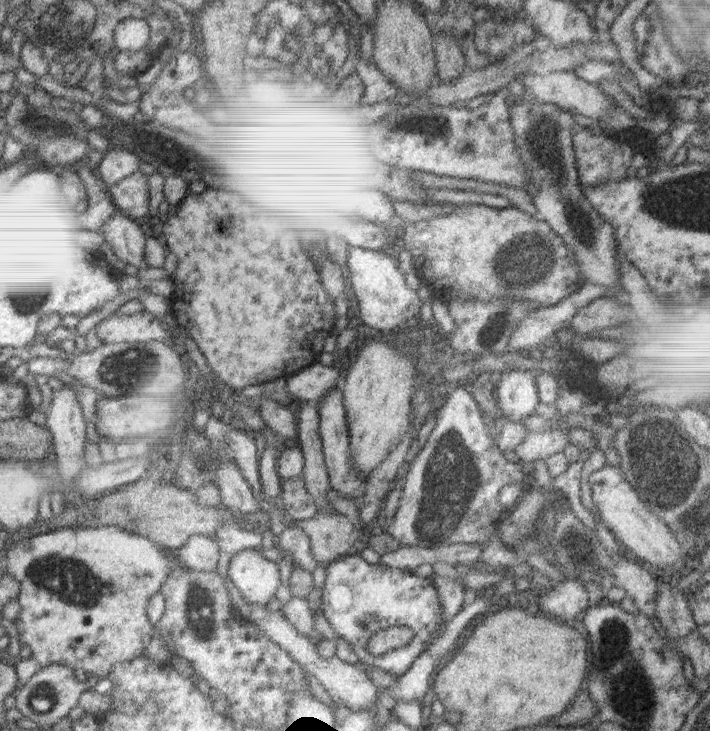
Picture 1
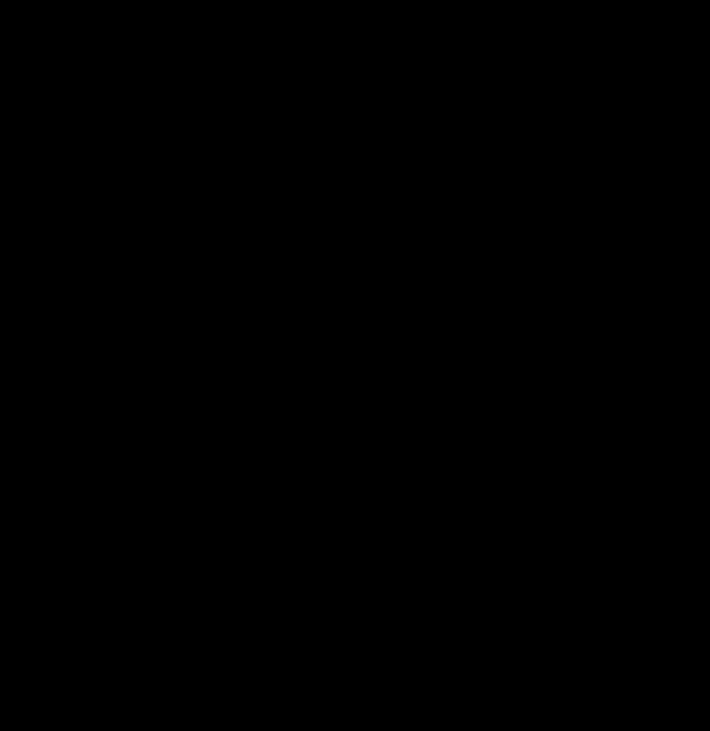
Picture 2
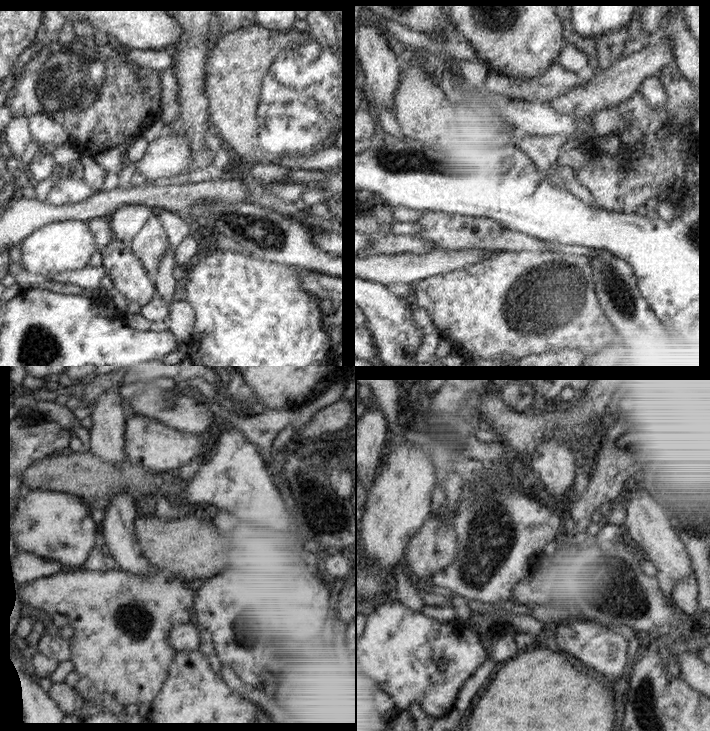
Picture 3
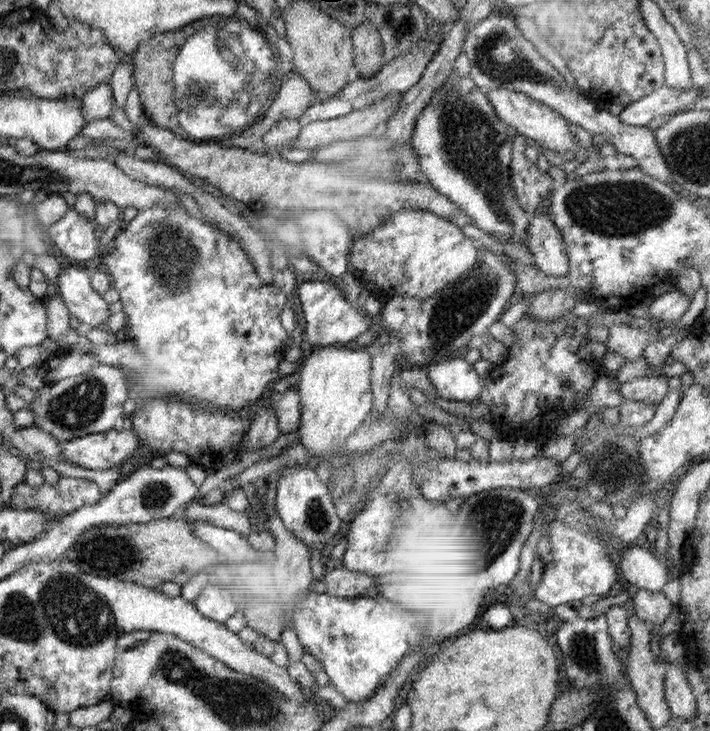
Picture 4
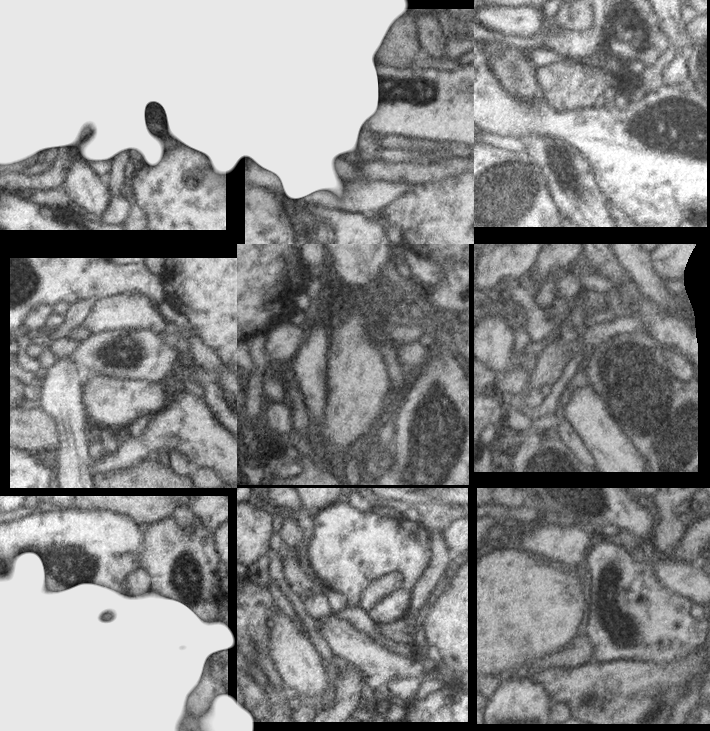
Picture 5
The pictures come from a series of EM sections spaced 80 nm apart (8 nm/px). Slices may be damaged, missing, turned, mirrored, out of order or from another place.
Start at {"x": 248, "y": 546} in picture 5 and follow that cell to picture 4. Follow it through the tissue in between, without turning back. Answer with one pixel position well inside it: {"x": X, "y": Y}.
{"x": 217, "y": 604}

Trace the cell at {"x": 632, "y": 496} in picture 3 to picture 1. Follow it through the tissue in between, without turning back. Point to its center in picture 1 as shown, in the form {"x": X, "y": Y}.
{"x": 628, "y": 518}

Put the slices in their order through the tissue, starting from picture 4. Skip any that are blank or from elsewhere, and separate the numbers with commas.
4, 1, 5, 3

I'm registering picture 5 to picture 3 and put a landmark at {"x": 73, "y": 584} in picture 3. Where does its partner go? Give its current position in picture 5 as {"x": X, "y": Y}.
{"x": 11, "y": 531}

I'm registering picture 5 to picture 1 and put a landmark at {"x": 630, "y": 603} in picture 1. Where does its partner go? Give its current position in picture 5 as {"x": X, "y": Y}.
{"x": 631, "y": 541}

